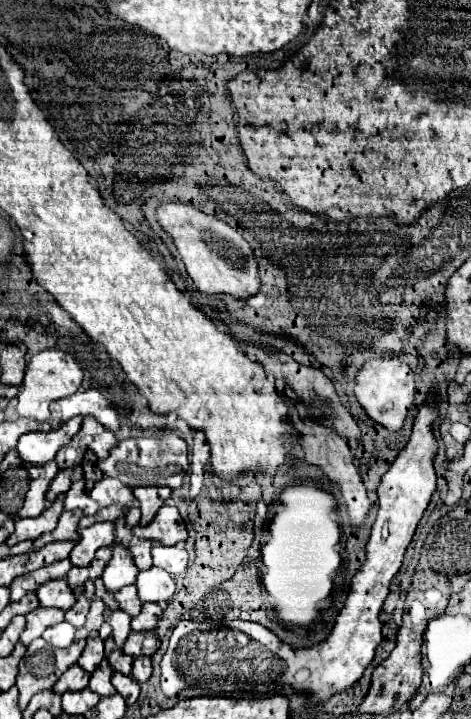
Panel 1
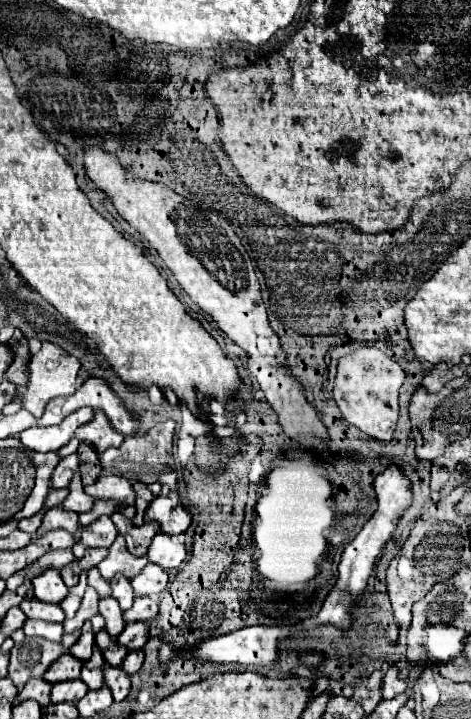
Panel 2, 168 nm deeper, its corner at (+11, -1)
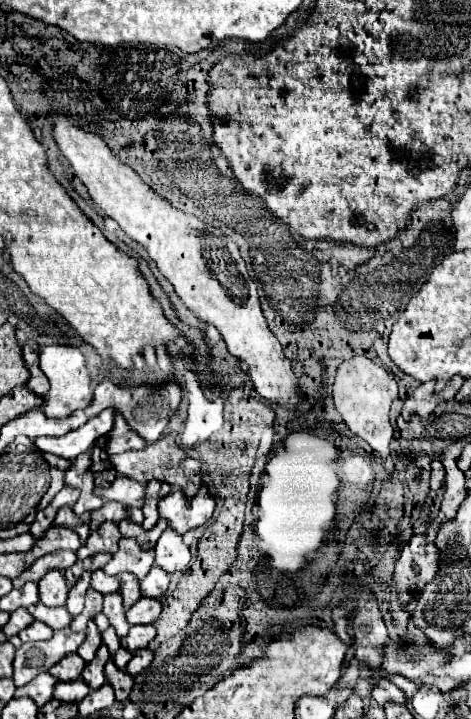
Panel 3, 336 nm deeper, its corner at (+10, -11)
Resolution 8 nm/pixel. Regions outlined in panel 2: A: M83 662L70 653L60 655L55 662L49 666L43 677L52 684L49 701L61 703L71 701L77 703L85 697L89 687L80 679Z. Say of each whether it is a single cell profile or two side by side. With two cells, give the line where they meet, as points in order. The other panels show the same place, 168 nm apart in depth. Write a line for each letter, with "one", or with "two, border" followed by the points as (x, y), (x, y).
A: two, border (79, 678), (58, 680), (52, 684)

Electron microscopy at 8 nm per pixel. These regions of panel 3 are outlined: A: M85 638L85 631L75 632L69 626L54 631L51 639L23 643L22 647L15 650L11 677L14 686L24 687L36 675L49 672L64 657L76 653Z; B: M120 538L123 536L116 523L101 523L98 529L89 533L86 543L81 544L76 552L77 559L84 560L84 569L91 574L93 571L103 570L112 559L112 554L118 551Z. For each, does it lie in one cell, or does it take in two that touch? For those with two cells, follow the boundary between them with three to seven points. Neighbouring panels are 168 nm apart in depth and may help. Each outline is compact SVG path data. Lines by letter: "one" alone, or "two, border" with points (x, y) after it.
A: one
B: two, border (111, 554), (109, 552), (98, 552), (83, 559)

